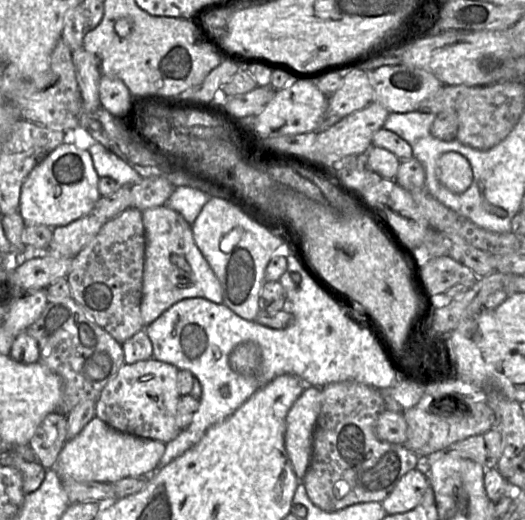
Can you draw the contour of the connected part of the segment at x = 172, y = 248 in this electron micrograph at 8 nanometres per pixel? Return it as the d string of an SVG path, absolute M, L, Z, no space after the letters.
M164 205L142 211L142 220L146 247L140 313L144 328L183 299L201 297L223 303L220 282L197 247L191 225L182 215Z

